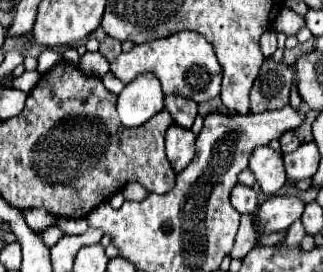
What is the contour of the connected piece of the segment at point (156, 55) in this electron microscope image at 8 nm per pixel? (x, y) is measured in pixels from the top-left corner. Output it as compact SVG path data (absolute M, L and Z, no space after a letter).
M178 31L166 39L154 39L142 45L134 45L128 53L120 53L112 63L110 71L122 81L130 83L138 73L152 71L160 83L164 95L182 95L190 97L196 103L204 103L216 95L220 95L222 83L222 67L216 59L214 47L200 35L192 31Z

